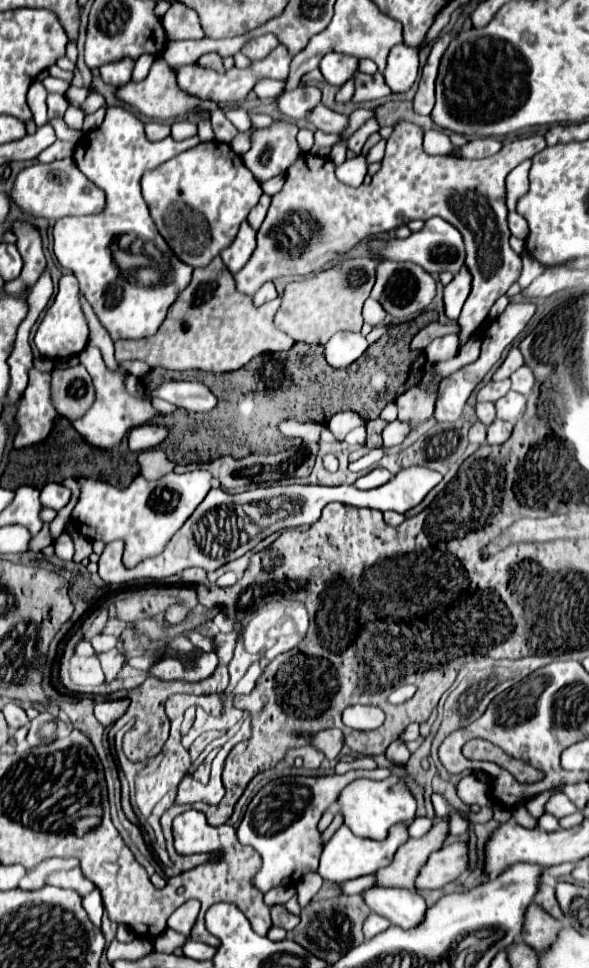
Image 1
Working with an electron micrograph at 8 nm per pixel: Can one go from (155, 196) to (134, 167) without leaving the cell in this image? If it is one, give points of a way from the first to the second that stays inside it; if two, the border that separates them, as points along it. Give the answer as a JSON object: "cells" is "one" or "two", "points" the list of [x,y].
{"cells":"two","points":[[161,236],[150,215],[148,204],[142,195],[141,180],[147,170],[155,169],[162,165],[162,163],[176,157]]}

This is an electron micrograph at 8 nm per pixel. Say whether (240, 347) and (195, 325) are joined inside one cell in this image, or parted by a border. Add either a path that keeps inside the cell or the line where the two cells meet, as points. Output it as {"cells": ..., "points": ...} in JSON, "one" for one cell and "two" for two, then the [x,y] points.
{"cells":"one","points":[[220,331]]}

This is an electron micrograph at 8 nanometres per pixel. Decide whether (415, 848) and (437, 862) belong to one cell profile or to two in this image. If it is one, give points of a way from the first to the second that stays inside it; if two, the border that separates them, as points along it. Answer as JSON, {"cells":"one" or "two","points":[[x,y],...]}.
{"cells":"two","points":[[415,890],[415,880],[418,876],[419,870],[424,866],[425,860],[428,860],[428,857],[434,851],[439,851],[443,847]]}

